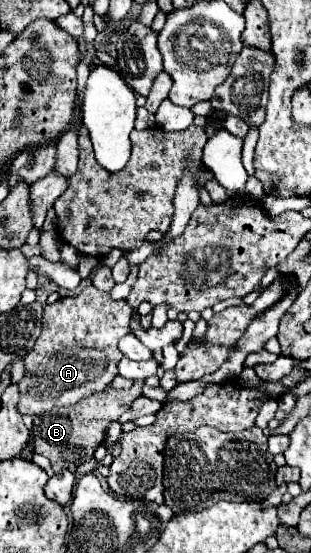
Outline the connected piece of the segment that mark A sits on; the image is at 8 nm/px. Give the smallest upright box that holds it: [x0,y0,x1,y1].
[18,286,132,416]

